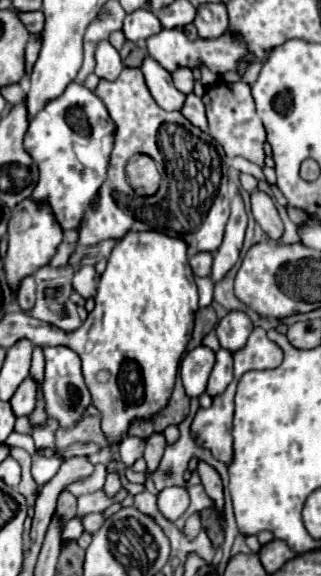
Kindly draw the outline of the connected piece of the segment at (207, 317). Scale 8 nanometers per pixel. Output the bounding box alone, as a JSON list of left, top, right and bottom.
[188,307,218,349]

